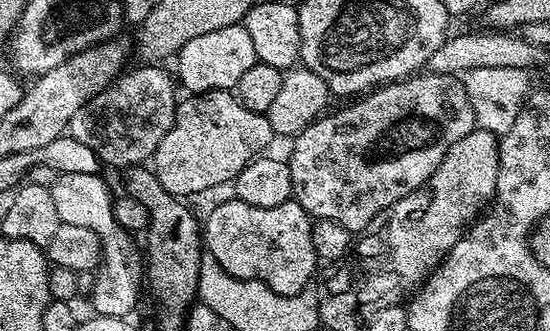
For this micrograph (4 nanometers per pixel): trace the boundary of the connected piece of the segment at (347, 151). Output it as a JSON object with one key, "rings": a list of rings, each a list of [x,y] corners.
{"rings":[[[419,72],[396,82],[388,82],[352,102],[355,103],[345,107],[344,110],[333,111],[334,109],[332,109],[330,112],[324,113],[322,118],[317,119],[313,124],[309,124],[303,131],[296,134],[290,143],[290,146],[292,145],[291,158],[286,159],[286,164],[289,168],[289,176],[293,176],[291,192],[294,201],[299,202],[301,208],[305,208],[305,212],[310,214],[312,219],[336,222],[344,226],[349,232],[362,232],[371,223],[373,216],[377,216],[385,208],[397,204],[397,200],[409,196],[415,190],[420,190],[429,180],[429,176],[433,176],[433,172],[437,172],[437,164],[441,164],[441,160],[445,160],[445,152],[449,152],[449,148],[453,148],[453,144],[457,144],[457,140],[461,140],[461,136],[469,136],[469,132],[476,130],[477,123],[473,104],[469,104],[469,96],[465,92],[462,81],[454,74]]]}

